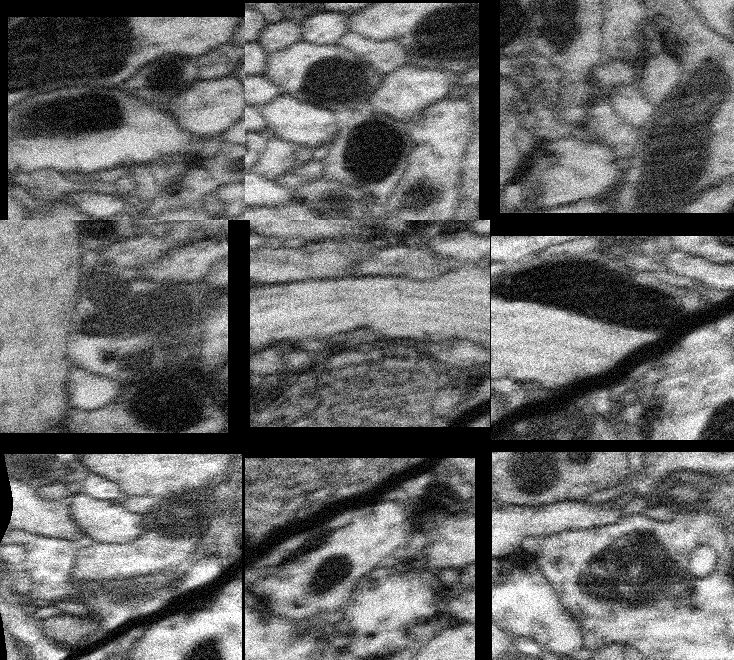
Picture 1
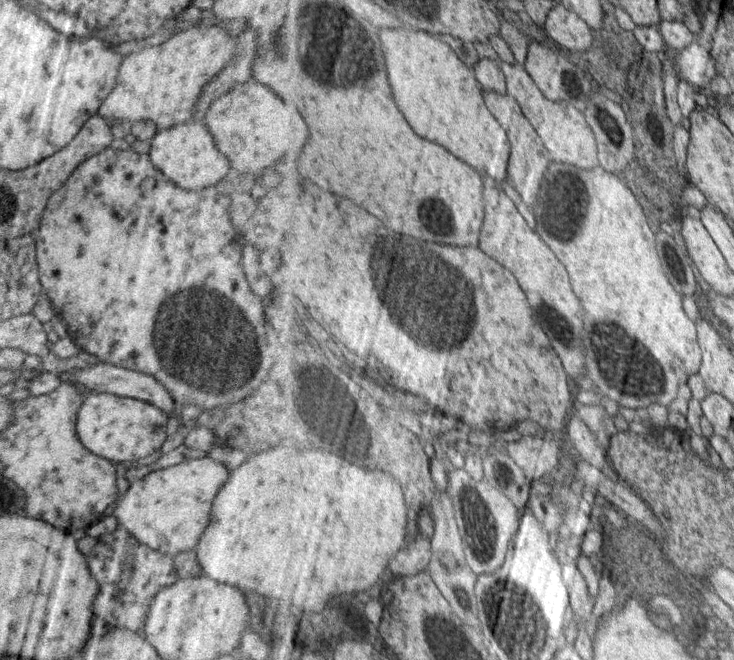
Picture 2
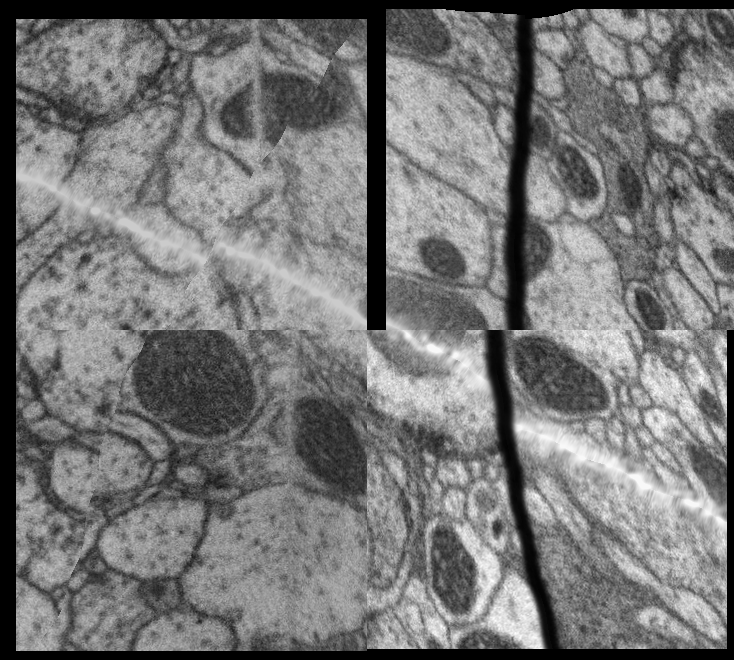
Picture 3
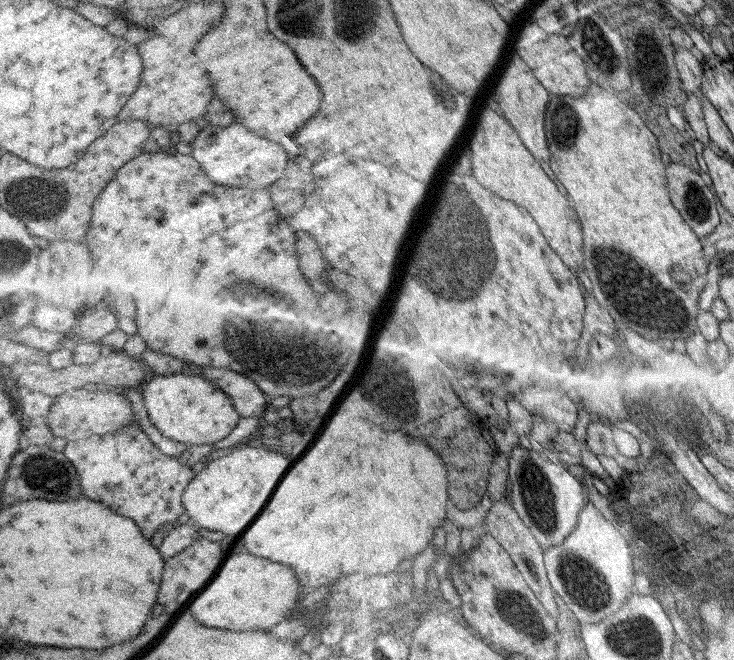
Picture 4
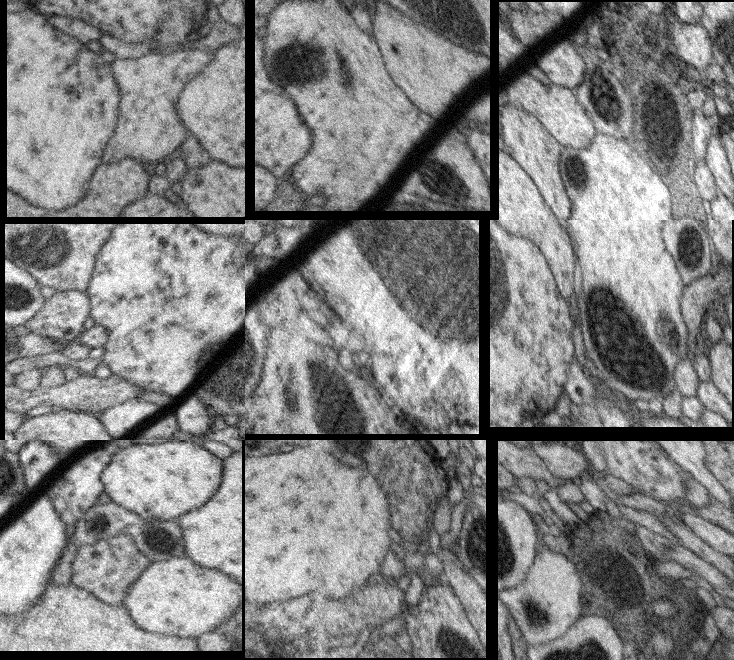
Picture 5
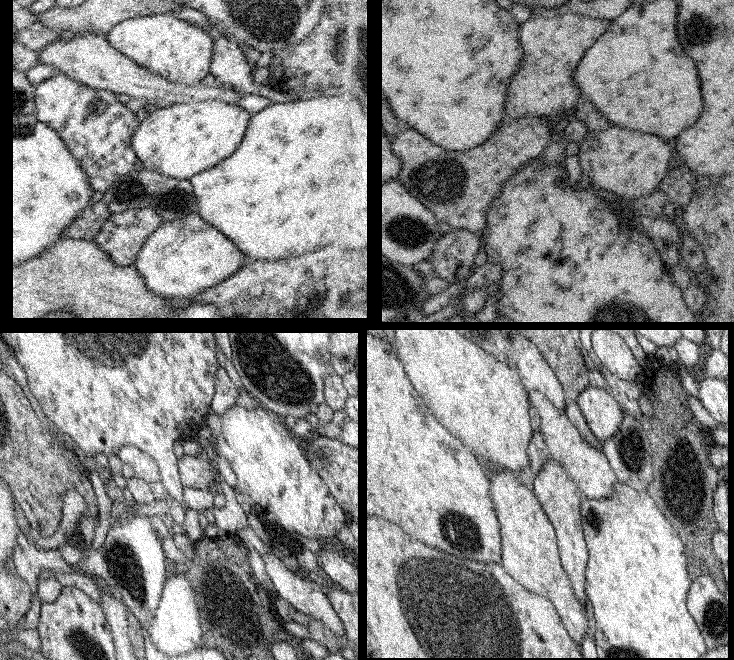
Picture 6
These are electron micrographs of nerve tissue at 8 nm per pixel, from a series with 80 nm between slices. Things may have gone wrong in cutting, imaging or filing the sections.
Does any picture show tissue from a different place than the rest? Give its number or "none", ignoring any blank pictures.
1

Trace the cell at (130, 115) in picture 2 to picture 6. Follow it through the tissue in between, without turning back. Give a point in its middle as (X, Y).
(544, 87)

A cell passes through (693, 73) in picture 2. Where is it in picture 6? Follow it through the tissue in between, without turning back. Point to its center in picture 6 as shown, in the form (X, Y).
(716, 396)

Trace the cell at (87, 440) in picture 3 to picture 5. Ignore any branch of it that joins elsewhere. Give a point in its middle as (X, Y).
(192, 416)

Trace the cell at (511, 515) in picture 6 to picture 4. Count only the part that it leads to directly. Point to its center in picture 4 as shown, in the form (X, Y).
(504, 164)

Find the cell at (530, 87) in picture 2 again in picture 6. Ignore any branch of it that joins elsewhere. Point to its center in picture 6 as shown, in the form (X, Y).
(588, 465)

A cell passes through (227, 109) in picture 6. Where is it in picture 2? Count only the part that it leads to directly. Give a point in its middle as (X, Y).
(167, 510)

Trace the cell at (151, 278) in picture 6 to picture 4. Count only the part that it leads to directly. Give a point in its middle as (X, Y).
(243, 592)

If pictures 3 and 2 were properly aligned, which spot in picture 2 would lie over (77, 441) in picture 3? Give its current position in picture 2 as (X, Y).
(101, 381)

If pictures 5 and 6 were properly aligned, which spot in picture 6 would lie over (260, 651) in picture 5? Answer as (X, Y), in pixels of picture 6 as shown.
(271, 305)

